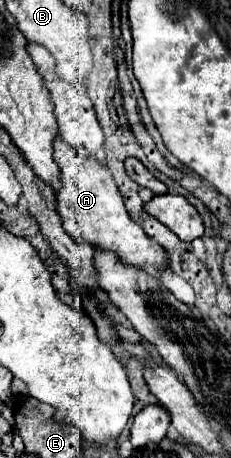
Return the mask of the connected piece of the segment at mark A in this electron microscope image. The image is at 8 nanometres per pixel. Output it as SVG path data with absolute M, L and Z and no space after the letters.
M57 135L53 141L53 159L59 165L61 191L57 191L57 213L63 221L63 229L69 235L79 235L87 243L99 249L109 249L121 257L121 261L131 265L157 265L167 269L165 251L145 237L145 231L129 217L123 197L113 183L109 169L95 155L79 155L71 145L61 141Z

